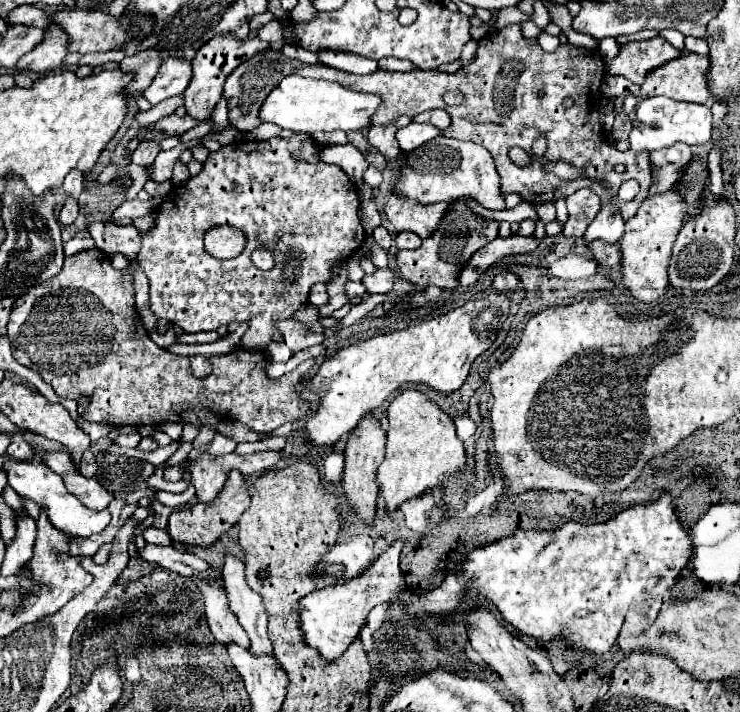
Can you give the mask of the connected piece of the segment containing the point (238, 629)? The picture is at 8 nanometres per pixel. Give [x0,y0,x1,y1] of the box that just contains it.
[197,583,249,647]

